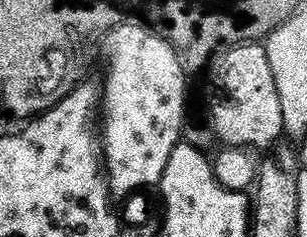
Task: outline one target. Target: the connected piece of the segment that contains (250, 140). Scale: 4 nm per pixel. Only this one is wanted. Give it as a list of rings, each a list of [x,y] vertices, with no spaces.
[[[264,44],[231,45],[220,50],[210,60],[208,73],[211,129],[222,146],[265,151],[282,140],[283,107],[279,107],[279,91],[275,91],[275,75],[271,75]]]

